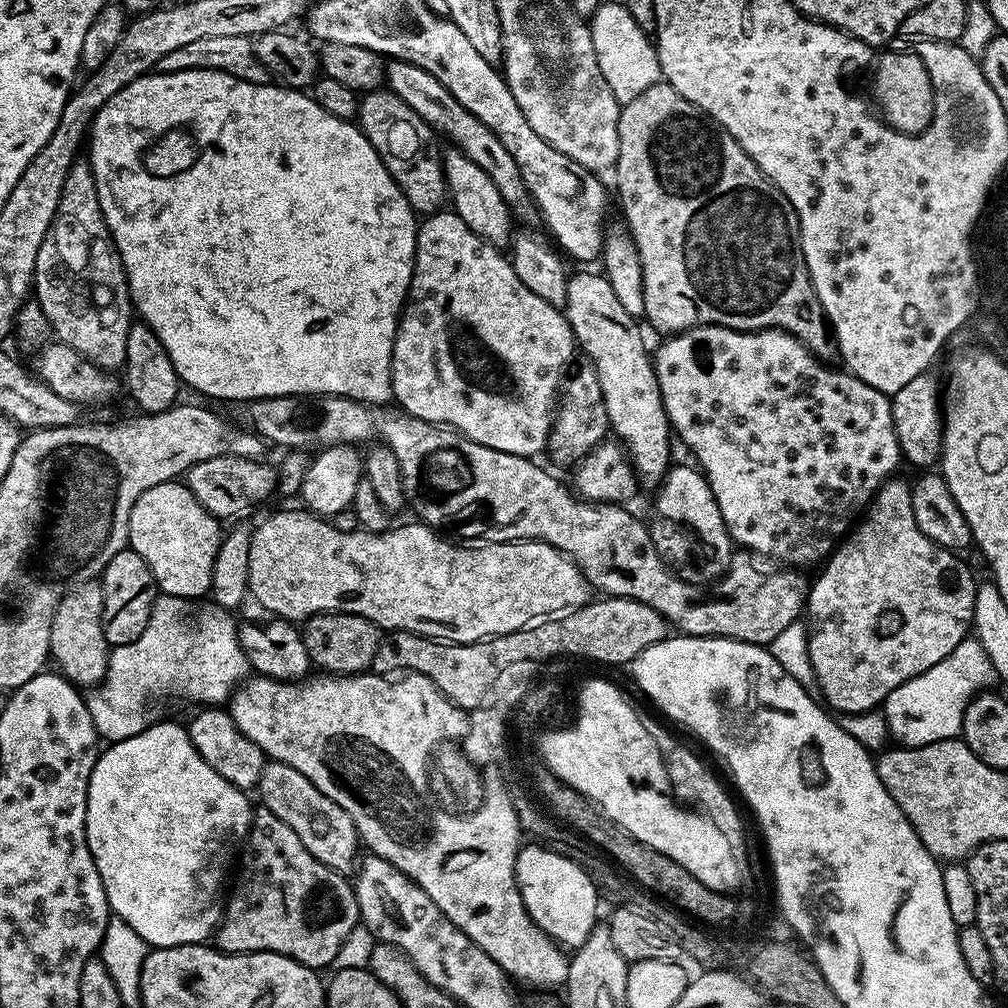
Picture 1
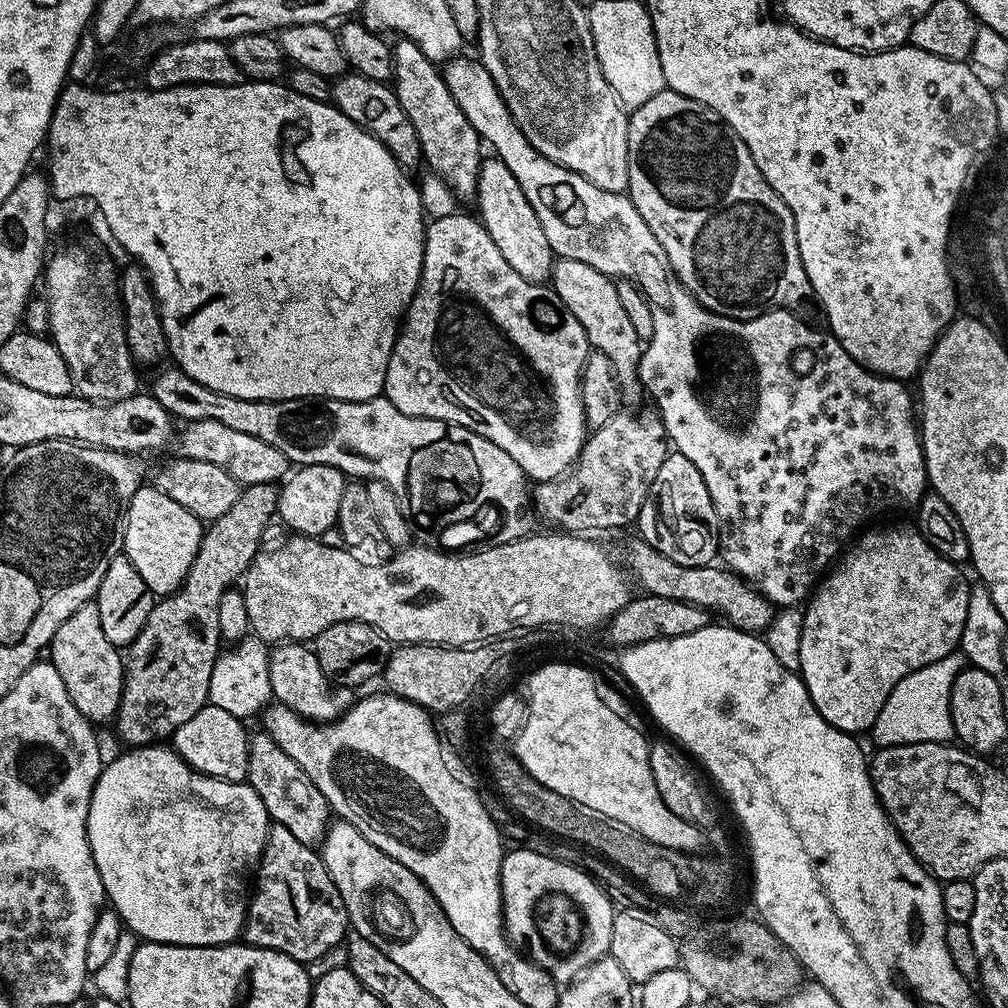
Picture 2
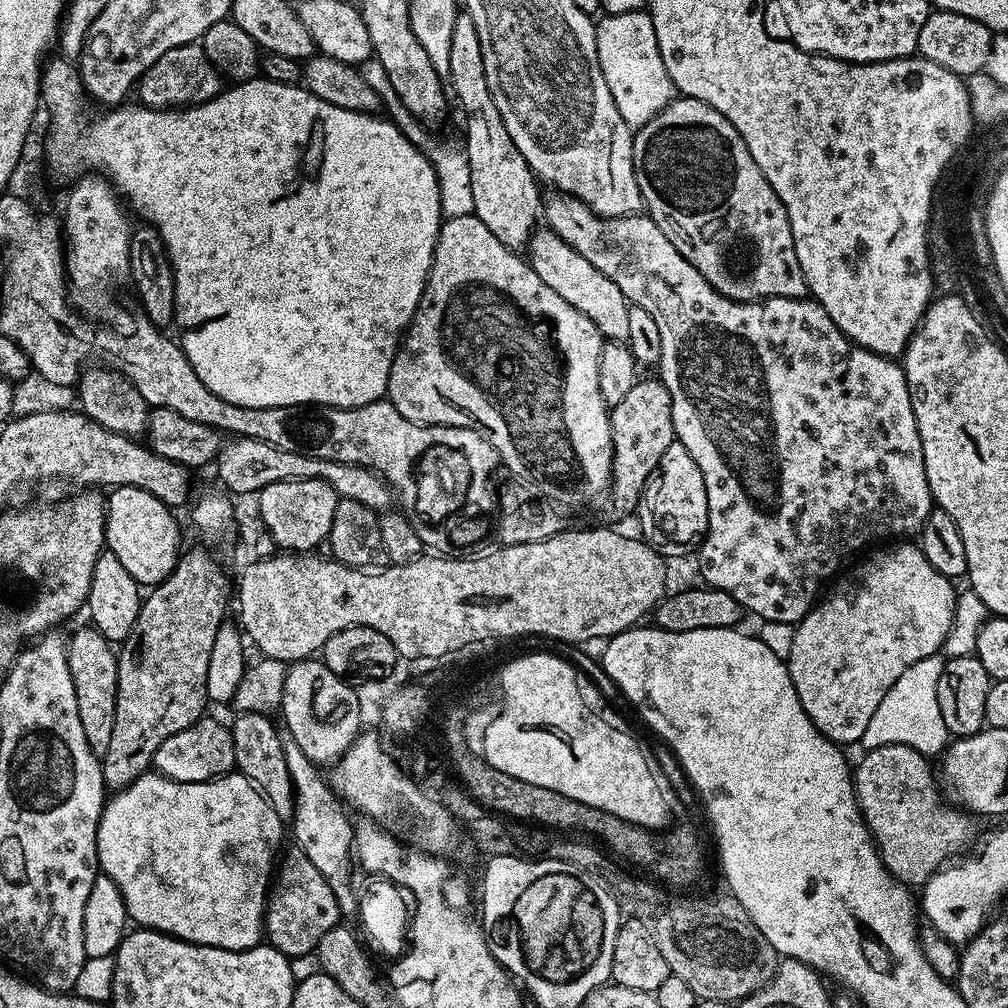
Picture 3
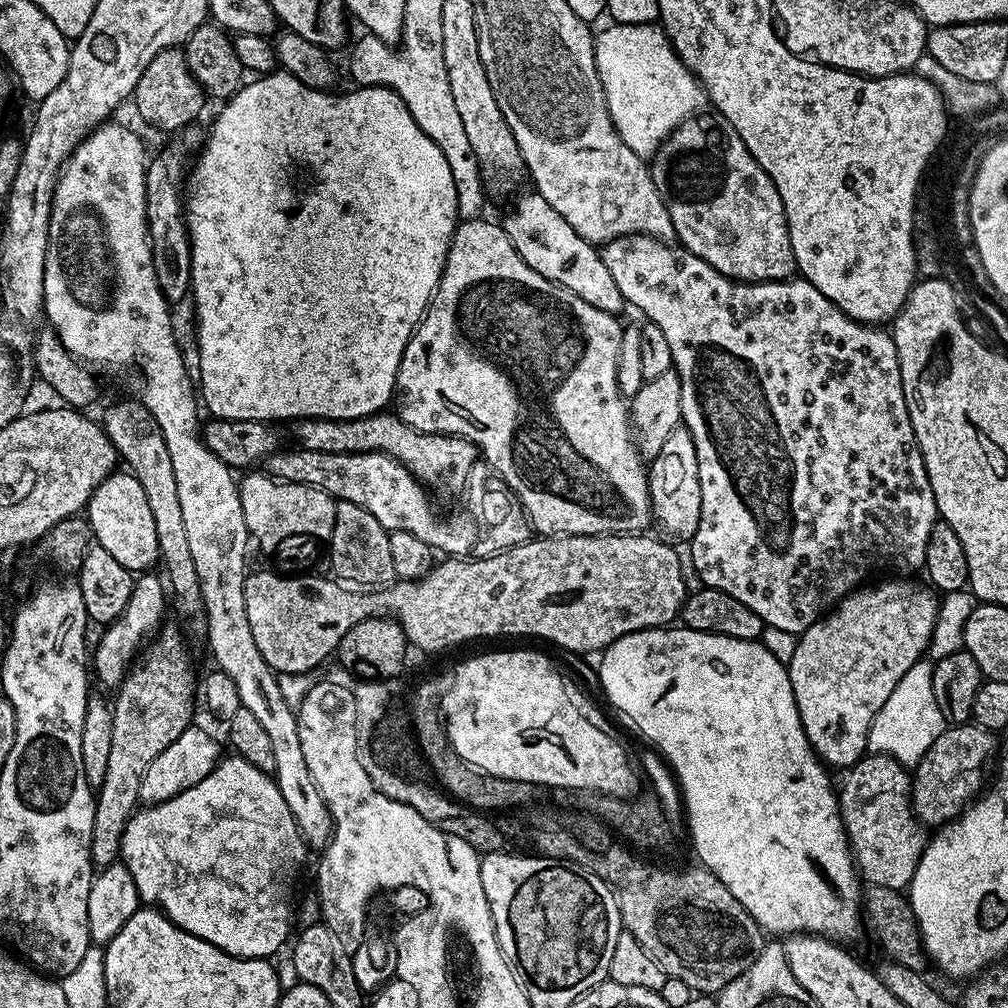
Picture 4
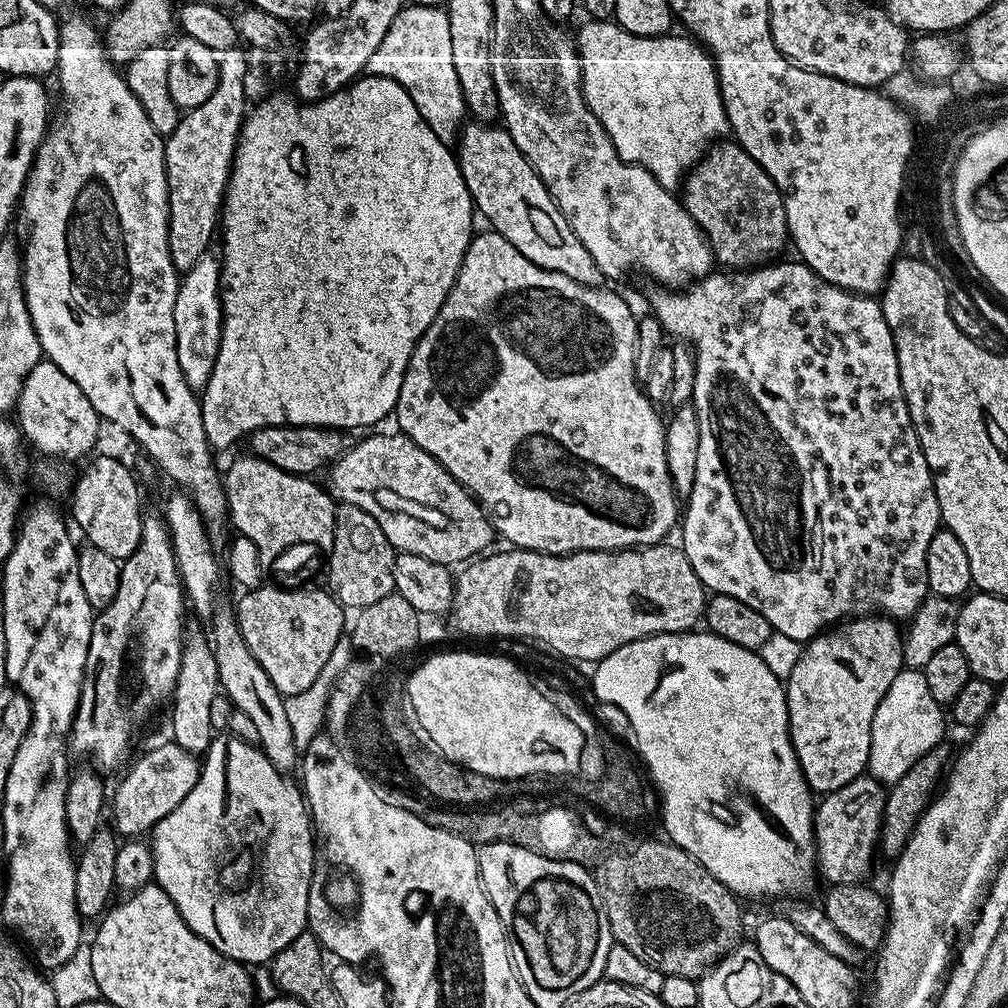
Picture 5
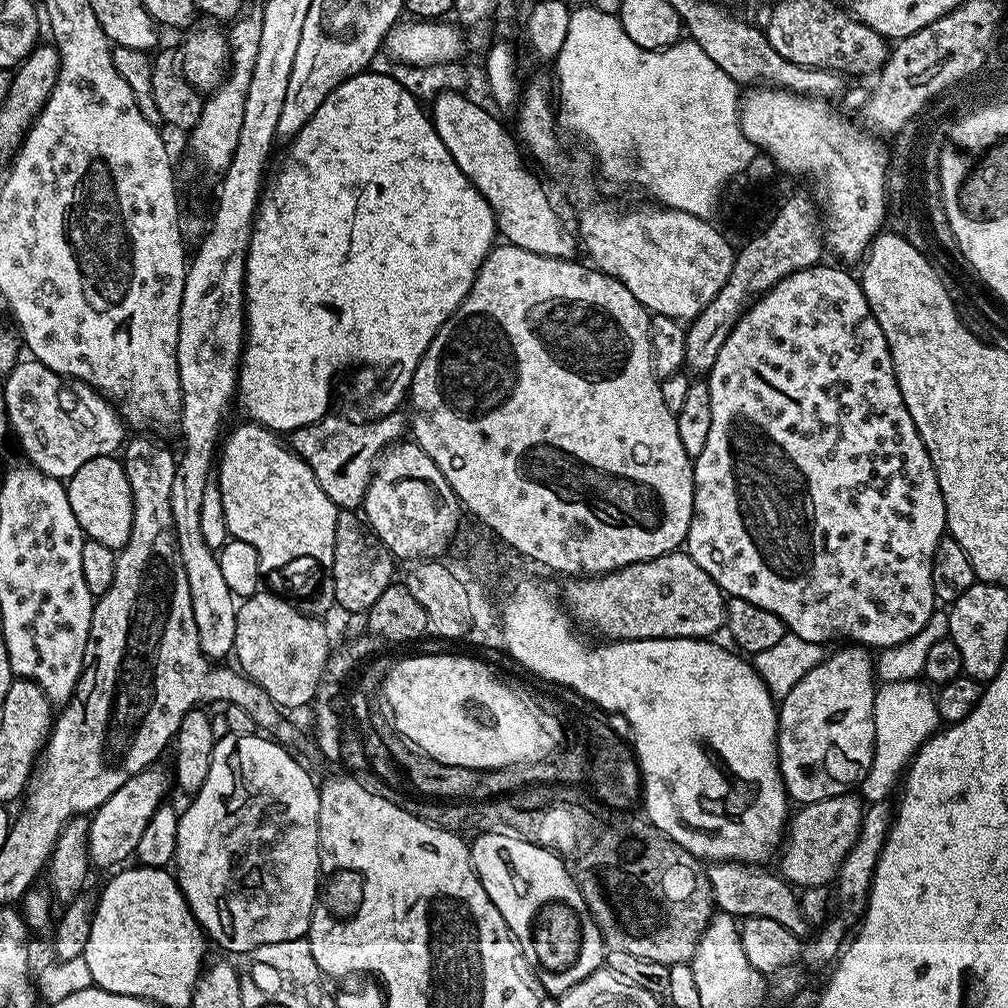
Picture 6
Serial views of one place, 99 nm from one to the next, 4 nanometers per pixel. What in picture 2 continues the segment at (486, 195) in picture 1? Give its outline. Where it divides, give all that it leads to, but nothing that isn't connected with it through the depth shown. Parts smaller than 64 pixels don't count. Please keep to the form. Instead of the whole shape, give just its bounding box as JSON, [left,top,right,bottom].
[391,38,482,201]

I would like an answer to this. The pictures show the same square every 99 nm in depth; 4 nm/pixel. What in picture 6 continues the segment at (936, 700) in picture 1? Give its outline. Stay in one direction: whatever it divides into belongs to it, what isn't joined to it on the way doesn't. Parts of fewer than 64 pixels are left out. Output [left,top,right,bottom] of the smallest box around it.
[858,679,942,804]

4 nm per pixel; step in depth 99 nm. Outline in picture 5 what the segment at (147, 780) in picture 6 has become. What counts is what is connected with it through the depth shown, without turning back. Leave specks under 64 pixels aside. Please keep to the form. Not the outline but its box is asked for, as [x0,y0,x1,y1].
[110,742,202,838]

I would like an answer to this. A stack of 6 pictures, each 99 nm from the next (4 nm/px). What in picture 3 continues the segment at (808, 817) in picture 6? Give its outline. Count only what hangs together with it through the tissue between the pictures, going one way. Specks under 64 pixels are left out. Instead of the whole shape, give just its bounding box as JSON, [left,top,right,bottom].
[854,744,977,886]

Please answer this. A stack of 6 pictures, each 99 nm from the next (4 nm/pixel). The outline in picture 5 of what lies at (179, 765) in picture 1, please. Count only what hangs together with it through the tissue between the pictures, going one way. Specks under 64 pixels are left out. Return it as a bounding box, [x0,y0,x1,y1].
[150,734,318,966]

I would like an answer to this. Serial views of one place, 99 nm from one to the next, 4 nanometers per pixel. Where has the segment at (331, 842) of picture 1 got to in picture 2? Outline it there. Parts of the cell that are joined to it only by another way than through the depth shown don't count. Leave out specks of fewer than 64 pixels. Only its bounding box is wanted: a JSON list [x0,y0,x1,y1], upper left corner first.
[246,730,330,845]

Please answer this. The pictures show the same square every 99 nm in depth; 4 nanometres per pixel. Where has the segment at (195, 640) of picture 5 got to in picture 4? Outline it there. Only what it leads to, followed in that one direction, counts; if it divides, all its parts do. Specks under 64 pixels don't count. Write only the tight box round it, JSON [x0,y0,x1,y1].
[102,399,204,617]

